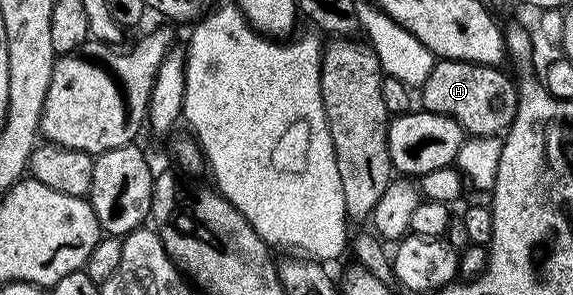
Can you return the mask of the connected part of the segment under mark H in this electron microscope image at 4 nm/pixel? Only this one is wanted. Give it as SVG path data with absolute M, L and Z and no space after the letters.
M439 60L421 87L422 105L434 114L444 114L459 122L468 135L493 137L511 129L519 107L519 92L514 81L503 75L502 69L472 62Z

